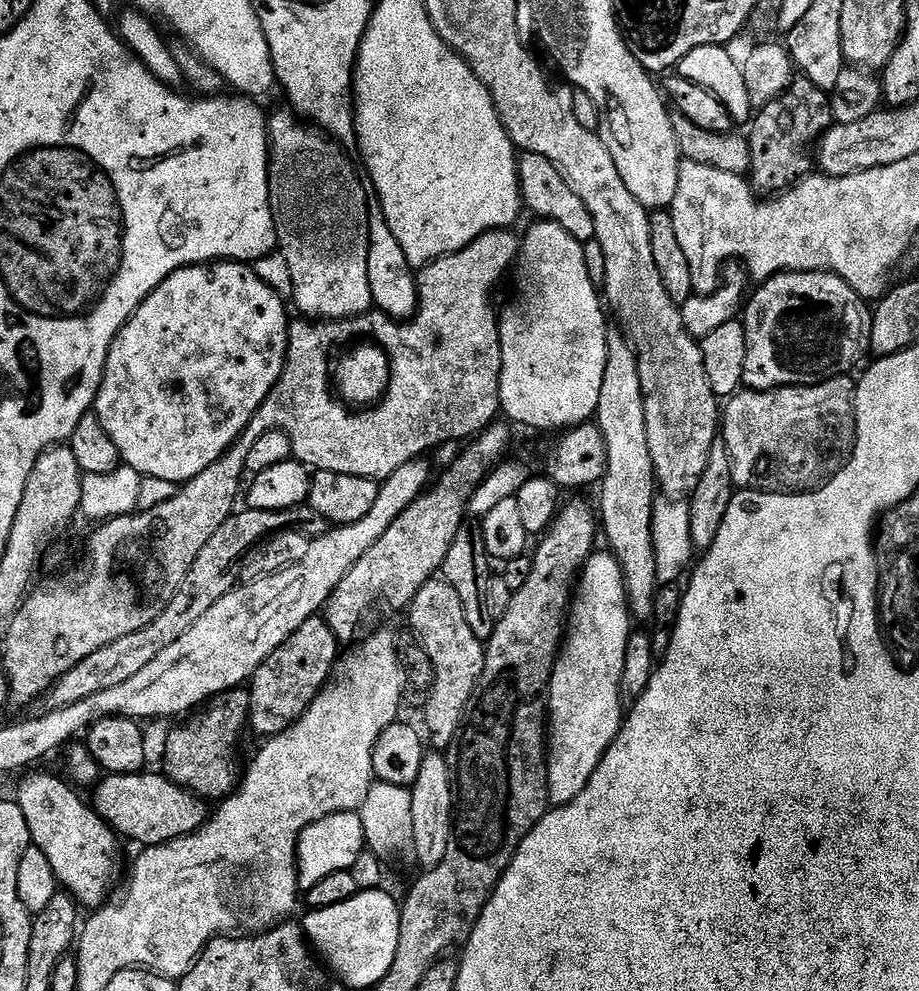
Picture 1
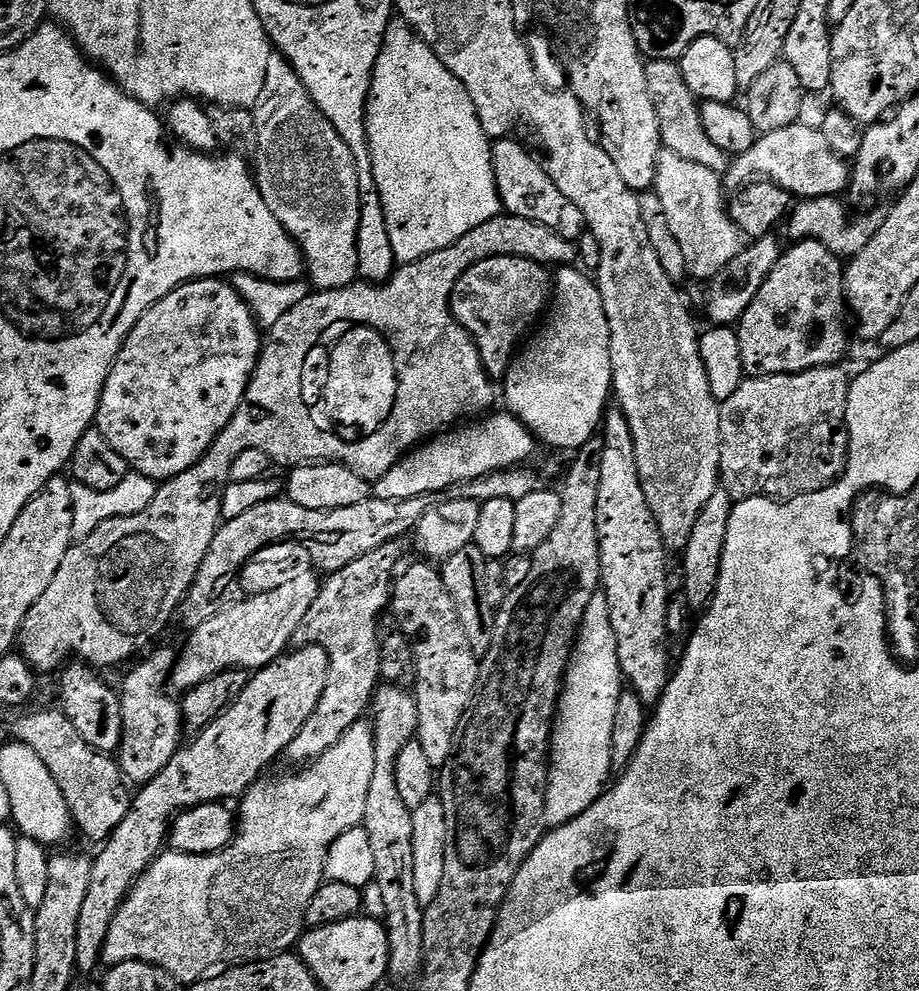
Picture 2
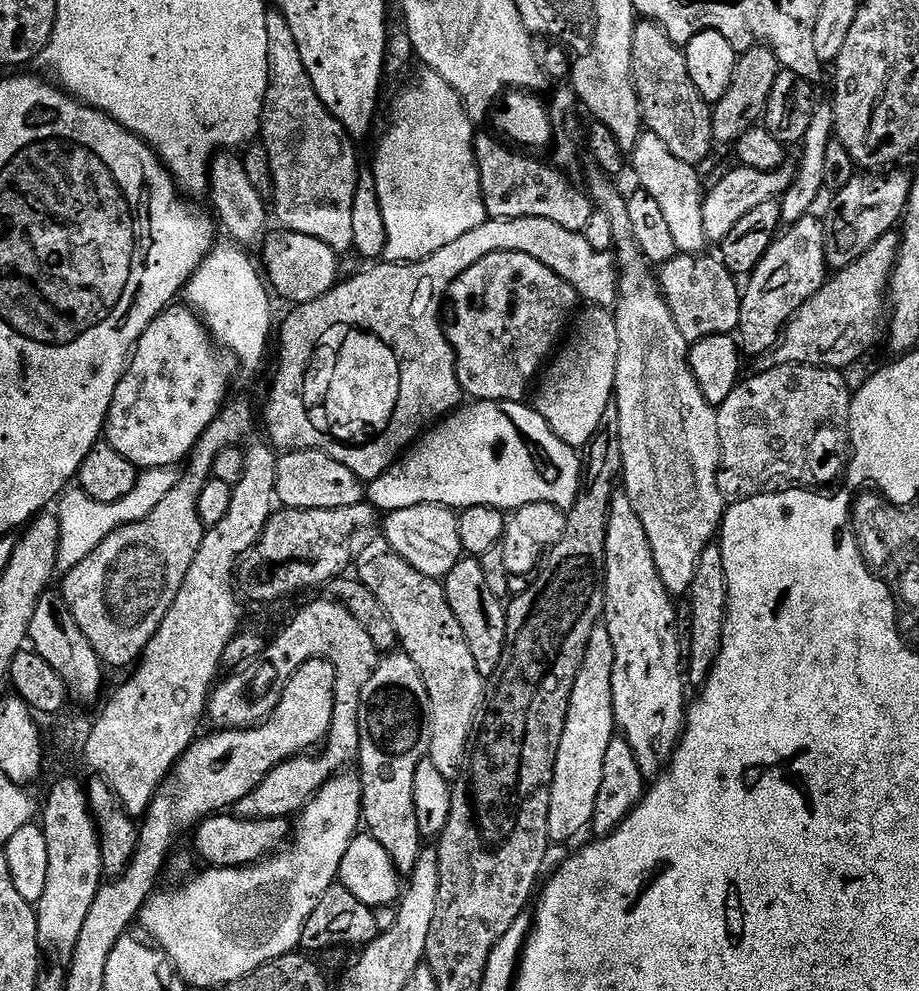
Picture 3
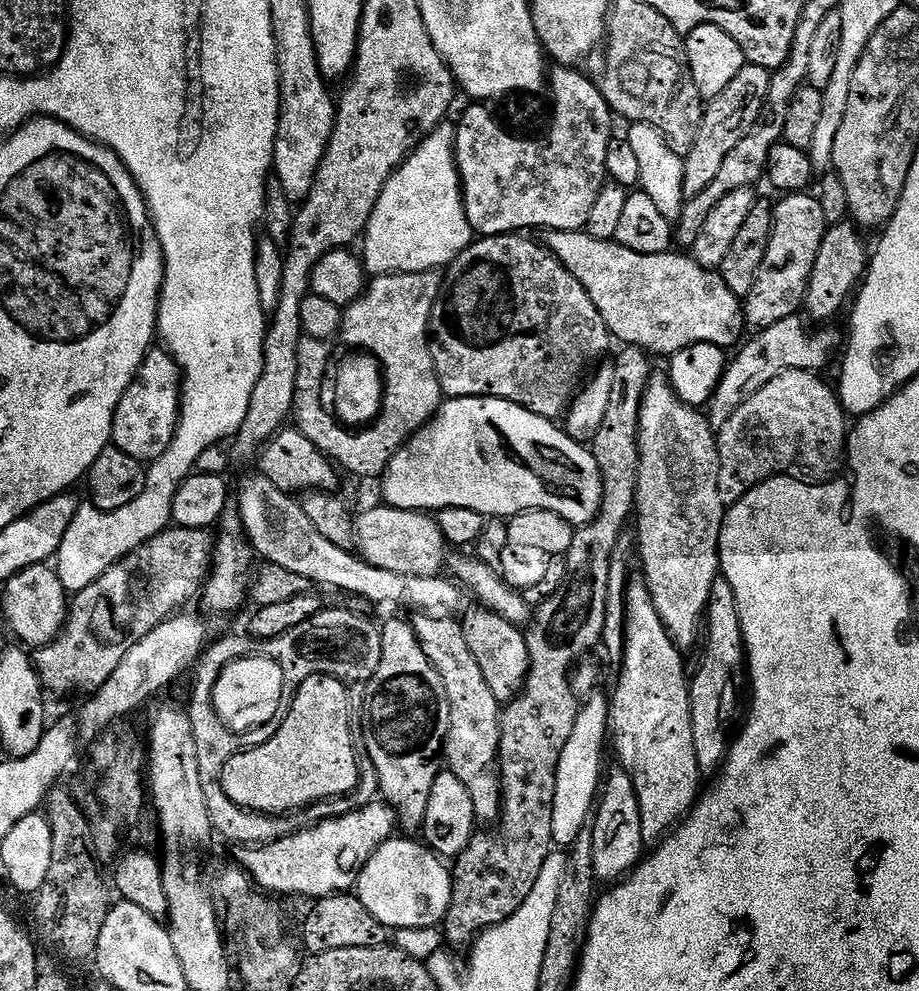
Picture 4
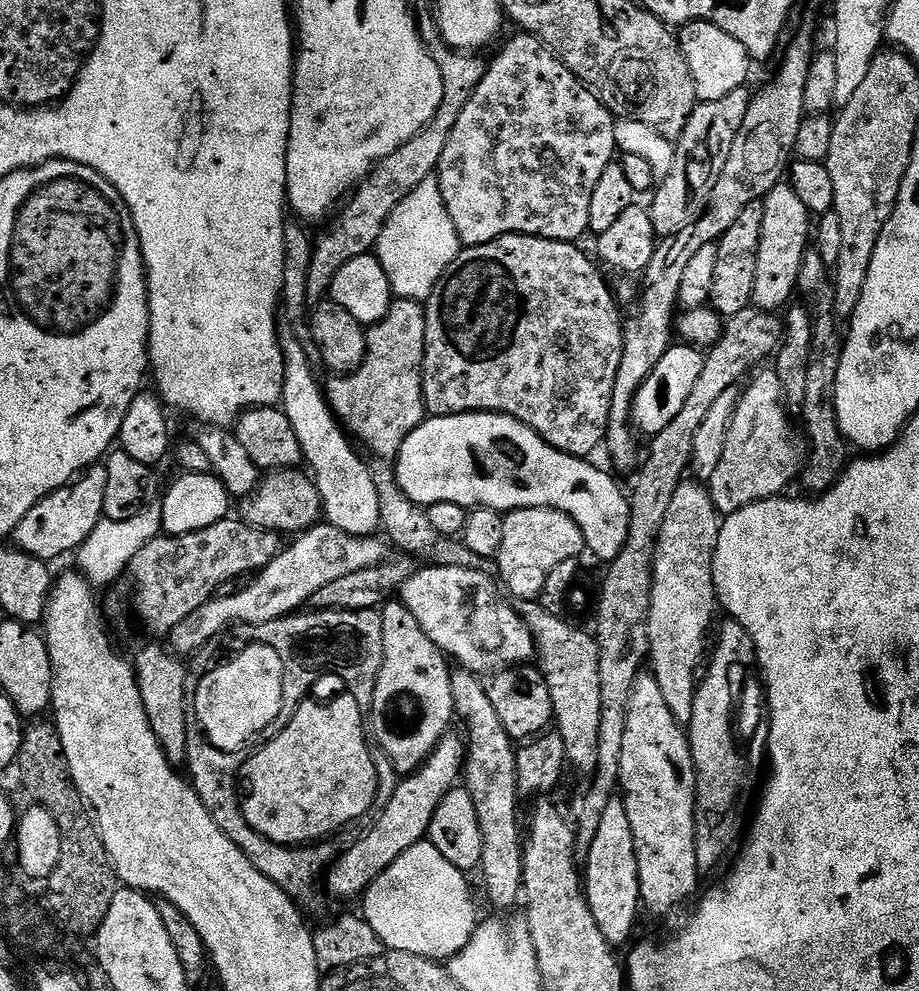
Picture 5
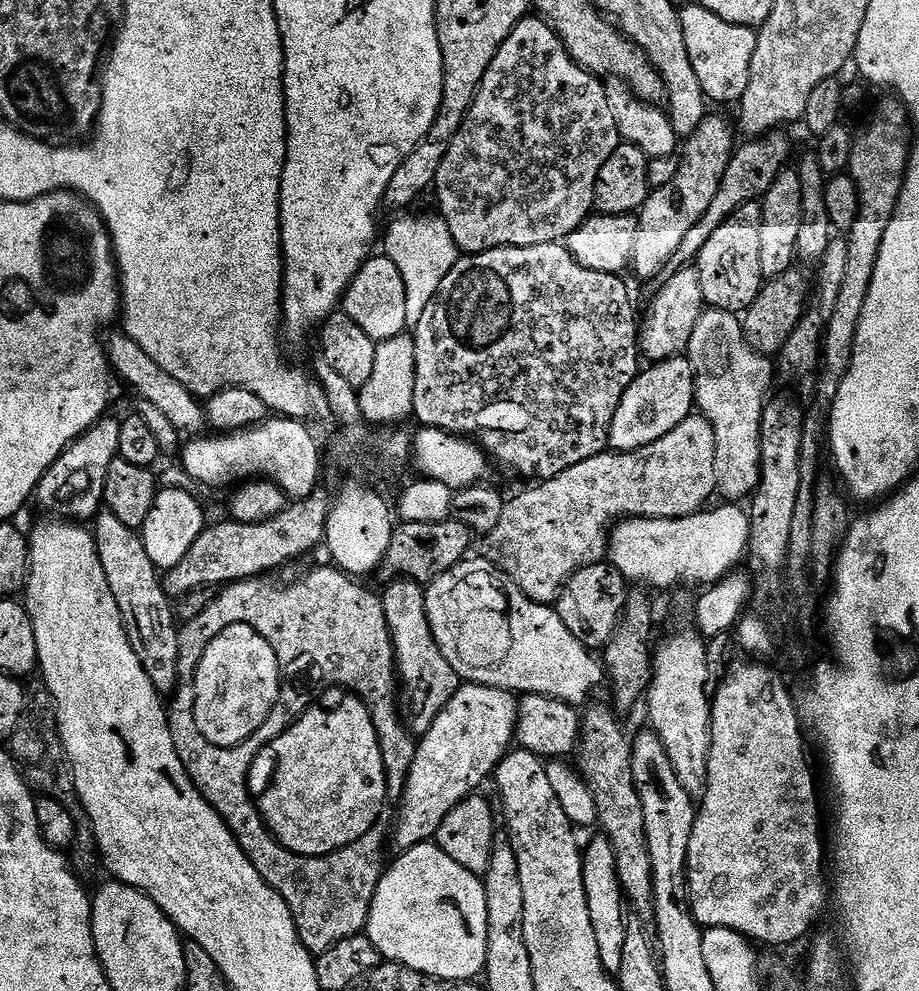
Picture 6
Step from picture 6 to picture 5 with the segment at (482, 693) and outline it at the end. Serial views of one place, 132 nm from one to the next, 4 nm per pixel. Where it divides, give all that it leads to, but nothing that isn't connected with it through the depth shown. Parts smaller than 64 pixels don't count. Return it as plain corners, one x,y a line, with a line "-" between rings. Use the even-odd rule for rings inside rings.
449,734
438,742
438,746
424,760
421,768
409,772
397,783
394,798
379,809
380,817
376,825
361,838
357,844
341,851
332,861
326,872
328,888
336,896
348,900
351,896
363,897
368,887
410,846
421,843
430,830
430,822
434,818
434,810
450,794
450,790
461,783
466,759
466,740
463,735

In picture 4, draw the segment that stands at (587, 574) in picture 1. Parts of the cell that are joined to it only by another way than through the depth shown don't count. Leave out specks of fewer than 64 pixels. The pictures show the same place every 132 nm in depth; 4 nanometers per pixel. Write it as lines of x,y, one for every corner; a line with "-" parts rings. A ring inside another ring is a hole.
593,692
581,703
580,713
574,722
574,734
570,734
566,750
562,750
562,758
558,762
552,835
552,843
556,846
571,846
575,842
578,834
589,823
598,800
598,791
602,786
600,762
604,758
604,739
610,736
610,700
602,692

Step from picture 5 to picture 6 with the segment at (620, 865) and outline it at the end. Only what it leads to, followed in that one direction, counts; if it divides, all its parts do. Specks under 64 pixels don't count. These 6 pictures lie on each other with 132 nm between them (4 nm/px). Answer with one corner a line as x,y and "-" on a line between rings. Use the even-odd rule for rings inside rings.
596,834
582,852
584,865
582,878
586,886
586,906
590,906
590,922
594,922
594,935
598,938
598,954
602,954
602,966
607,972
619,974
622,970
622,950
626,943
626,901
618,882
618,870
614,862
614,846
603,834

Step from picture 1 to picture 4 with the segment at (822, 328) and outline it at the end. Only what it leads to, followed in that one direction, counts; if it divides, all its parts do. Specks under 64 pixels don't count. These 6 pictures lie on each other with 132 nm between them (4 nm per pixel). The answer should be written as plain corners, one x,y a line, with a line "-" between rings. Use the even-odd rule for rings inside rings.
788,194
779,205
775,205
772,213
772,233
770,246
766,246
766,258
762,258
762,266
754,278
754,290
743,301
744,319
752,330
769,328
774,322
782,322
782,318
797,315
804,307
804,296
808,293
810,274
814,270
814,258
818,258
818,246
822,246
822,238
829,225
822,214
822,206
812,194

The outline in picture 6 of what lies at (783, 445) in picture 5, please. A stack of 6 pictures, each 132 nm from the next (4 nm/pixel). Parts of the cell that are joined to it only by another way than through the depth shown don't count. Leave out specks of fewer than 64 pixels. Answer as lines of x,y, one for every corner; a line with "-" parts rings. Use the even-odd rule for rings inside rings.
708,308
698,318
698,326
694,326
694,334
690,334
686,359
694,376
695,407
699,415
706,417
710,426
714,426
716,492
724,495
723,499
728,502
747,501
760,484
760,423
770,396
768,387
772,384
772,372
774,376
773,361
748,345
739,315
717,308

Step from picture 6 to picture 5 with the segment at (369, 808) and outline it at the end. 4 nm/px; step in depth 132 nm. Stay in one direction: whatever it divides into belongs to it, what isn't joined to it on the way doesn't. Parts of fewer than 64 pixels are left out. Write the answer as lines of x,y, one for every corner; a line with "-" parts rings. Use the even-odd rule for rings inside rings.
350,694
336,696
329,704
320,700
305,699
288,716
288,725
282,734
268,741
240,768
238,787
242,793
244,817
258,834
270,838
275,844
312,846
332,838
339,828
360,820
376,804
376,761
368,749
370,736
366,731
366,712
360,701

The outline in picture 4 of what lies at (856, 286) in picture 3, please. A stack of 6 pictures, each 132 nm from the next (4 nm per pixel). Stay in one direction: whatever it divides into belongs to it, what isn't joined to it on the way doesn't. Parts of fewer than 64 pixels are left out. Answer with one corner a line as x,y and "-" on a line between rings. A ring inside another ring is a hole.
799,315
790,318
782,318
782,322
774,322
774,326
759,329
756,336
745,339
739,345
738,351
728,361
728,369
722,374
722,382
717,386
716,392
712,395
710,407
706,415
713,427
719,428
730,418
742,402
754,398
766,382
774,382
778,374
786,370
803,370
803,372
819,373
832,360
832,355
839,353
842,348
842,332
832,328
836,326
809,326
-
804,324
805,325
804,325
-
808,327
808,328
807,328
-
816,331
816,332
815,332
-
740,352
740,353
739,353
-
712,408
712,409
711,409

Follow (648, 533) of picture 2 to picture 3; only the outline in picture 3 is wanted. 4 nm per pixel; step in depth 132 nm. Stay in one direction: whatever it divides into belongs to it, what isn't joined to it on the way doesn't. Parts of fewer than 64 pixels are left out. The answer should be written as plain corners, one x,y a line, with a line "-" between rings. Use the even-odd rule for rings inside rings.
623,490
616,491
610,502
610,514
606,522
606,546
604,547
604,614
603,627
608,629
610,642
614,642
614,674
612,675
612,705
616,715
616,727
630,742
630,748
634,750
634,758
638,758
638,766
645,778
655,778
664,771
672,755
676,753
676,746
680,742
680,736
684,732
686,723
686,699
684,700
684,688
686,689
686,672
682,667
682,640
676,633
676,608
674,597
666,590
662,578
658,574
658,566
654,566
654,550
650,550
650,538
646,536
646,526
642,526
642,518
638,518
638,510
630,502
630,498

